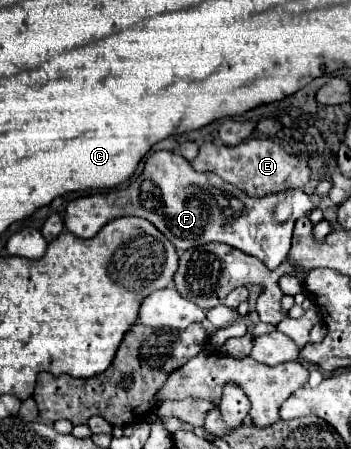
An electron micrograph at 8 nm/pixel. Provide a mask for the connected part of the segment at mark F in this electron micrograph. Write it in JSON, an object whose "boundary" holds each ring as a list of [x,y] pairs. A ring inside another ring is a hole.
{"boundary":[[[156,151],[148,155],[142,175],[128,187],[70,201],[64,213],[64,225],[76,237],[90,239],[108,221],[122,215],[136,215],[156,225],[158,231],[166,235],[172,245],[176,245],[176,249],[186,251],[202,243],[218,241],[244,253],[252,253],[266,267],[278,267],[288,257],[296,219],[310,215],[318,207],[320,201],[312,199],[302,189],[252,199],[238,187],[226,185],[226,181],[214,173],[194,171],[182,155],[172,151]]]}

